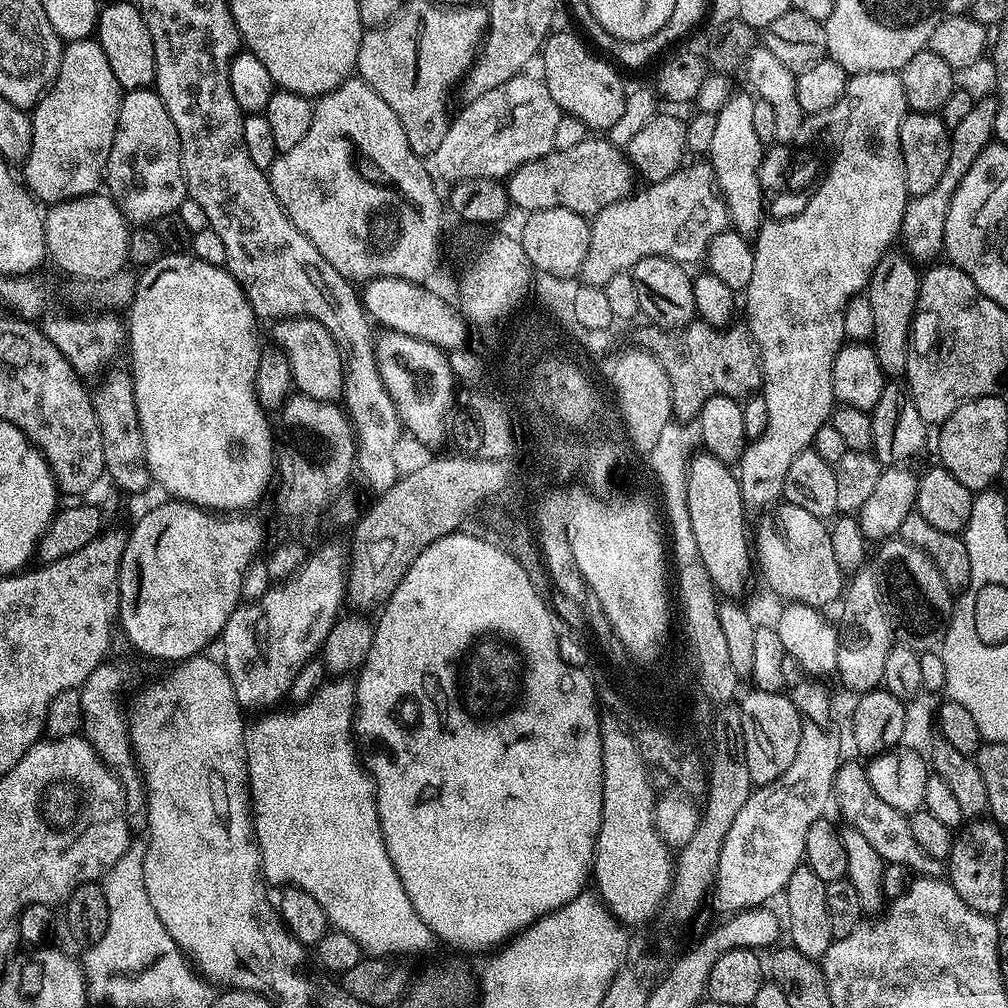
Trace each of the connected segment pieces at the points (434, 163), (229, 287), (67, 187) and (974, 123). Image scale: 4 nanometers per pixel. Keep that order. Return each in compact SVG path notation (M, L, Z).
M521 74L510 78L502 86L482 94L476 100L469 100L460 113L451 117L446 138L434 150L430 157L430 168L441 181L457 182L472 178L507 178L518 166L531 160L537 160L554 149L554 129L558 118L562 115L560 107L550 98L550 90L543 79L536 80L529 74Z
M165 254L160 257L159 260L155 260L154 263L147 265L139 273L136 281L136 293L132 299L130 307L126 312L126 344L130 349L132 347L132 368L130 367L130 375L132 378L132 385L134 386L134 402L136 403L136 409L138 410L138 422L142 426L142 442L144 443L144 449L146 450L146 462L148 463L148 475L153 481L156 480L165 488L169 493L169 497L175 498L185 504L192 504L196 508L203 508L205 510L215 510L220 514L236 514L241 510L248 510L251 504L256 504L264 495L268 492L268 487L273 487L274 473L278 468L278 448L274 443L272 445L272 436L274 440L274 424L272 432L272 424L268 421L269 413L261 406L260 399L256 396L256 375L258 374L258 358L260 357L260 350L262 347L261 341L256 341L256 324L258 325L258 317L252 308L248 304L248 299L244 297L244 292L240 289L240 283L232 277L232 273L224 268L215 268L210 266L206 262L202 262L197 256L191 254Z
M69 41L61 51L59 74L52 81L52 87L40 97L36 107L31 109L32 145L27 160L23 161L22 180L37 201L51 206L62 200L73 200L79 196L90 196L101 187L104 178L104 164L108 161L110 146L120 117L122 89L106 59L99 41Z
M977 99L970 114L963 118L958 126L950 129L949 158L946 161L942 178L926 194L909 199L906 214L902 218L899 239L902 244L904 240L903 251L913 261L928 260L927 262L932 262L943 253L946 214L950 214L950 202L954 198L954 190L958 190L962 178L966 178L966 170L970 170L970 166L974 166L974 158L978 158L978 154L982 154L982 150L987 144L993 143L995 117L995 99Z

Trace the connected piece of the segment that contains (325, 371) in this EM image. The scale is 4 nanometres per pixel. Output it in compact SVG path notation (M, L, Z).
M308 316L277 320L271 328L275 345L283 349L290 362L295 391L315 400L339 401L344 395L346 360L330 330L326 330L322 322L311 320Z

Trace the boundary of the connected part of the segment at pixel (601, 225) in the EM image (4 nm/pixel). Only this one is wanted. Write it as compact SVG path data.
M711 163L691 164L591 217L590 246L578 273L583 283L603 288L614 274L631 272L642 258L651 256L670 258L685 266L705 259L708 243L729 227L728 207L717 189Z

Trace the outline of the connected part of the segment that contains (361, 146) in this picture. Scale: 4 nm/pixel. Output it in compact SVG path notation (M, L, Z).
M343 80L334 90L319 97L306 138L294 150L279 153L266 175L290 222L314 242L314 250L346 279L367 282L397 276L424 282L427 276L435 274L440 264L440 231L446 213L436 193L437 181L429 165L410 150L398 114L374 94L365 80Z

